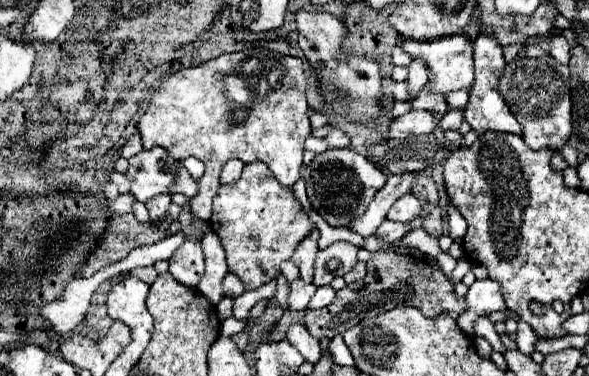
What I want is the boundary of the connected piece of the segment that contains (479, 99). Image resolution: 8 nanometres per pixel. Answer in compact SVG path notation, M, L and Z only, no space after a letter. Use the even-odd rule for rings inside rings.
M480 34L474 42L474 86L470 90L470 100L468 106L464 110L464 118L466 122L476 130L476 132L512 132L512 134L522 134L522 128L518 124L518 120L512 116L512 112L508 110L502 94L498 92L498 82L500 82L500 74L504 70L504 58L502 58L502 46L496 44L494 38Z

